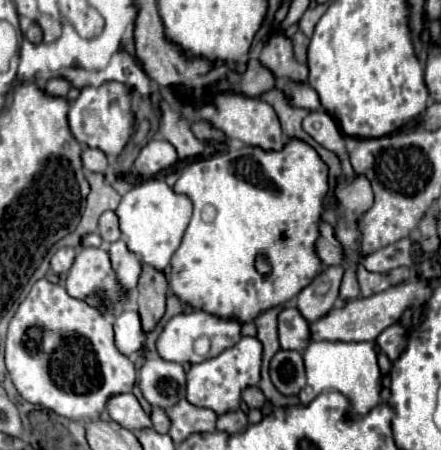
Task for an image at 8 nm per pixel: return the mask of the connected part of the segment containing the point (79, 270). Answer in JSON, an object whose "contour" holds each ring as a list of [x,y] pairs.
{"contour":[[[88,246],[76,254],[74,266],[70,268],[68,278],[66,278],[66,290],[72,298],[84,300],[86,304],[102,310],[102,314],[106,318],[114,318],[116,312],[122,314],[130,302],[130,298],[124,298],[124,290],[120,290],[120,282],[116,282],[116,272],[112,270],[108,250],[104,250],[104,248]]]}

